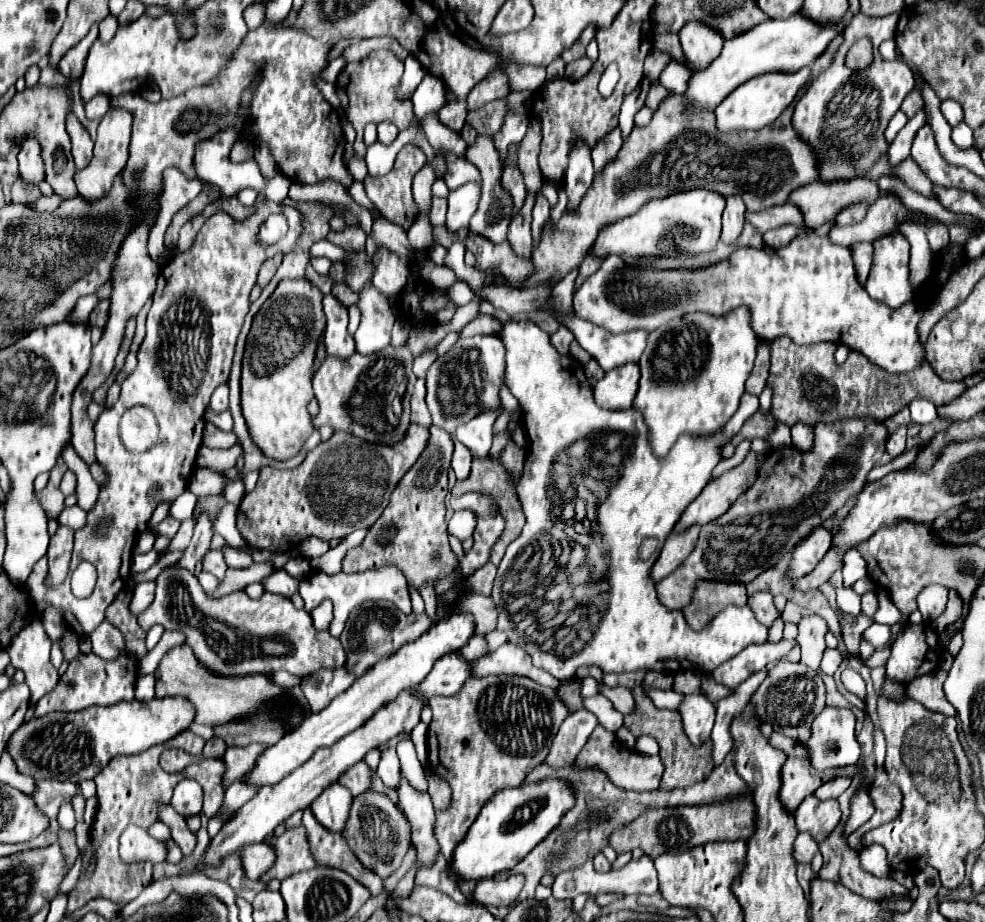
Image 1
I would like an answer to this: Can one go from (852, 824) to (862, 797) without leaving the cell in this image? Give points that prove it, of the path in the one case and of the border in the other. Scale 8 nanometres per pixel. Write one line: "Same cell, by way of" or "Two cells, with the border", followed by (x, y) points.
Same cell, by way of (863, 811)

